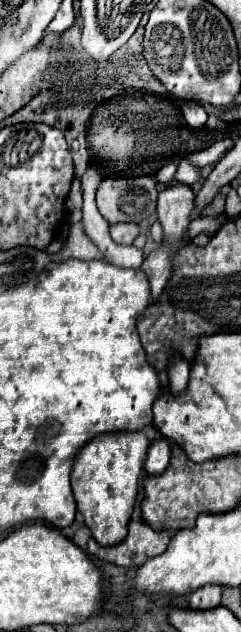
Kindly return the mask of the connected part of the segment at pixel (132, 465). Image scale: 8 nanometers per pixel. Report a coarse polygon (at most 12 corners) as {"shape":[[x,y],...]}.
{"shape":[[105,433],[73,467],[73,493],[95,541],[117,545],[151,441]]}

